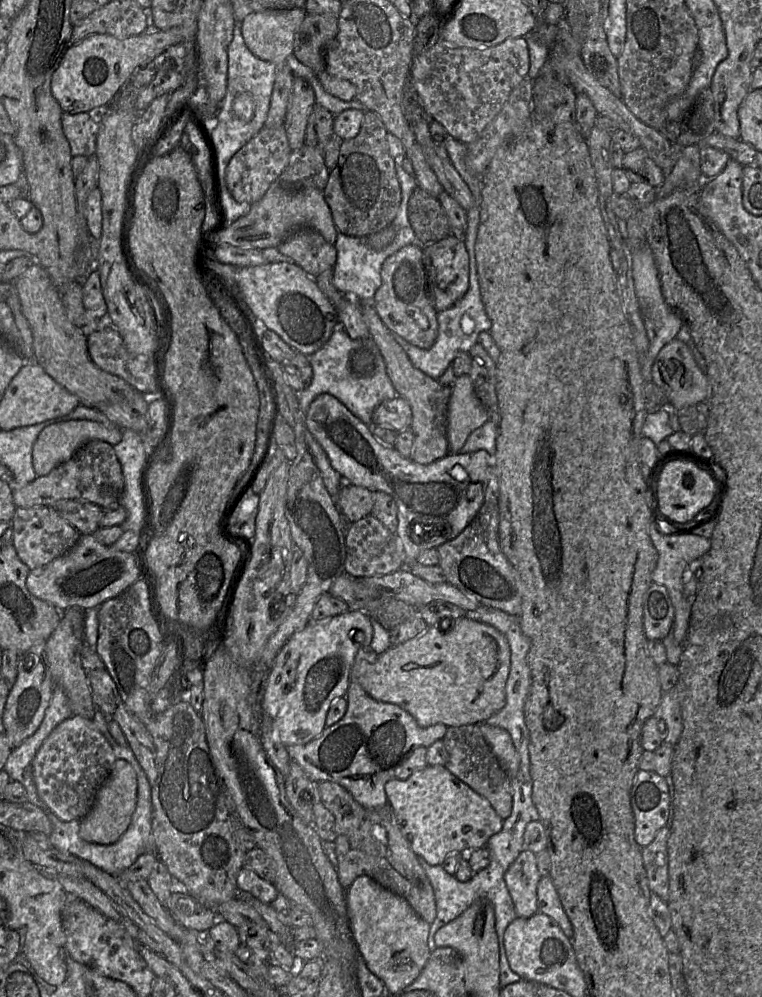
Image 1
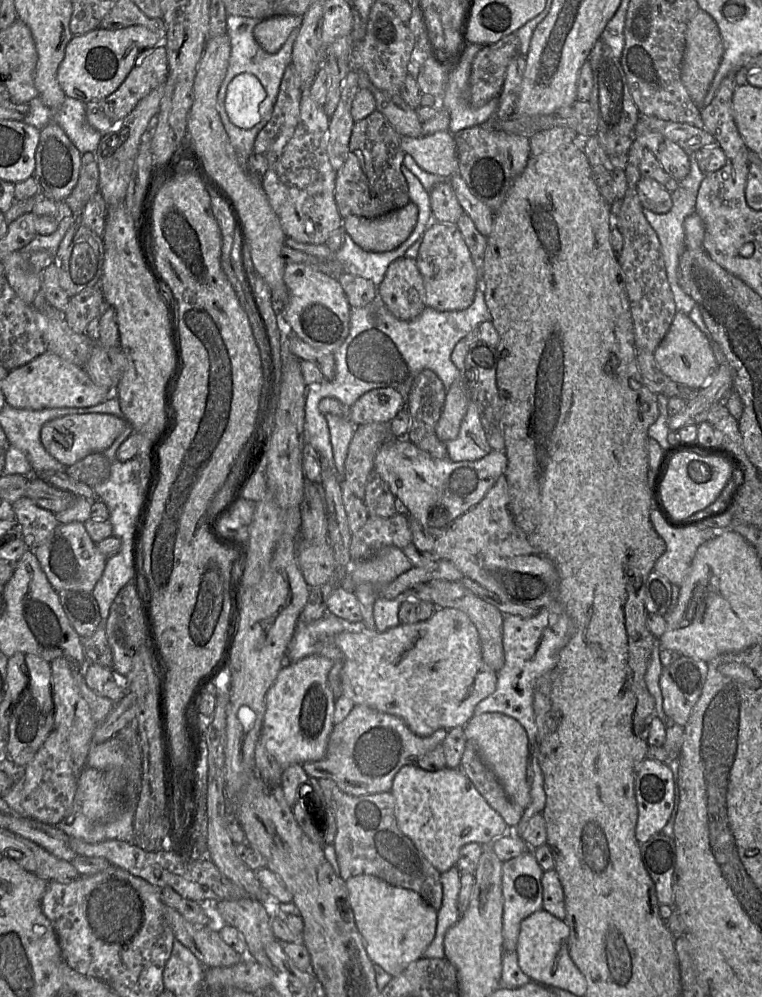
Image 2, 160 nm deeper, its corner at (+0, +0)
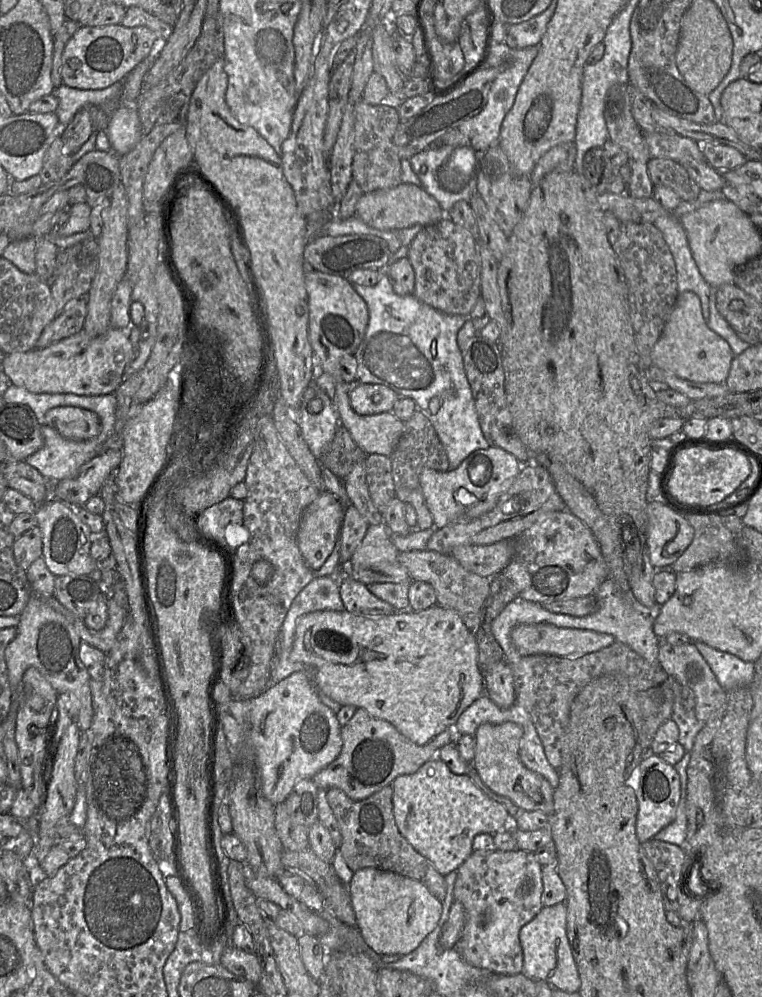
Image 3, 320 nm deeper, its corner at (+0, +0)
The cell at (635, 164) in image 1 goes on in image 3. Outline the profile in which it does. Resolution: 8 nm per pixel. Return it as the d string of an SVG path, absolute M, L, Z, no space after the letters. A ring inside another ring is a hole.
M651 158L647 165L654 186L670 187L684 201L692 201L698 197L701 188L678 162L668 158Z

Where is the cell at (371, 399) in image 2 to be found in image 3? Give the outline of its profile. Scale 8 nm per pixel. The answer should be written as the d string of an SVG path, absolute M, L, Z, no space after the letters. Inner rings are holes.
M355 383L351 384L349 399L356 413L374 415L392 411L399 395L385 385Z

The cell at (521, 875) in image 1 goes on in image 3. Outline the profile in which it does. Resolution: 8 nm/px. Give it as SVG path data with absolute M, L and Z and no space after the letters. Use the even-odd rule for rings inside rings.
M473 851L457 869L454 885L454 900L460 902L466 912L466 921L460 939L453 948L470 965L496 974L516 975L523 970L523 951L520 943L520 930L541 910L542 866L534 853L516 851Z

